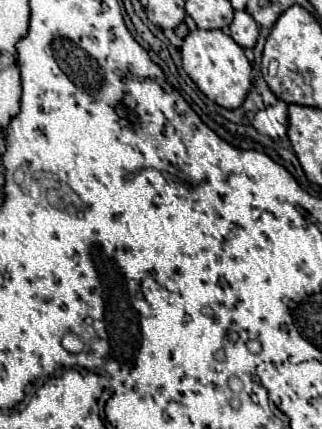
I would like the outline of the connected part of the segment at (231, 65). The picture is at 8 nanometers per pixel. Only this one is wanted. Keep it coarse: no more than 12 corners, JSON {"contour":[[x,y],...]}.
{"contour":[[193,30],[183,70],[215,104],[235,110],[251,64],[223,30]]}

